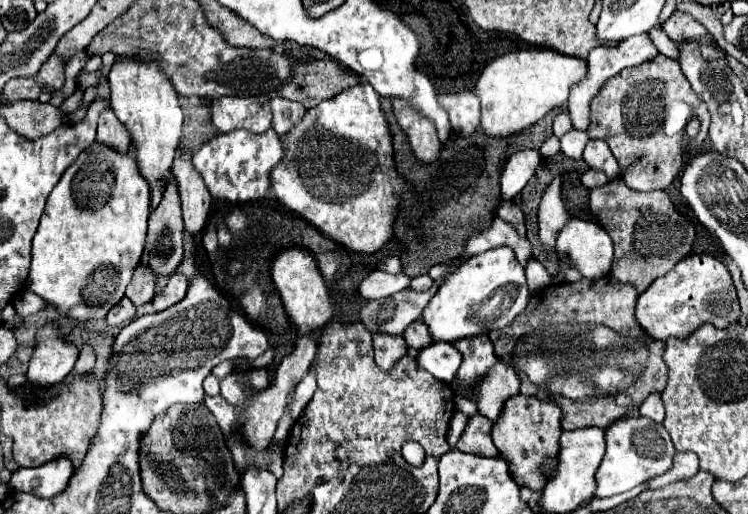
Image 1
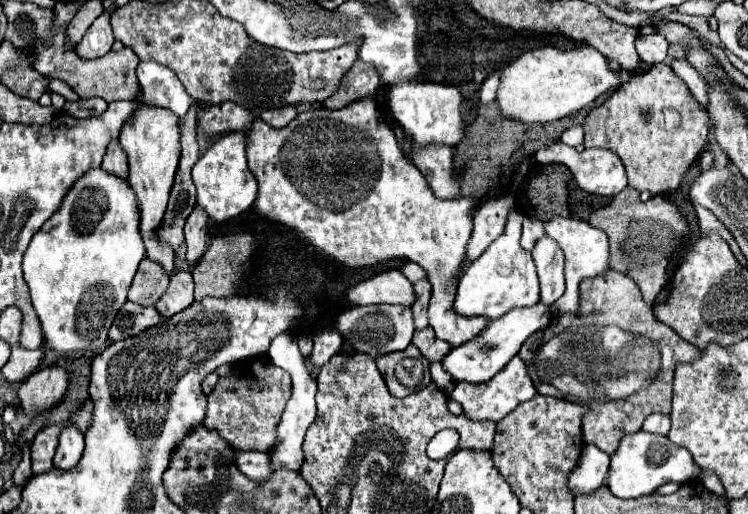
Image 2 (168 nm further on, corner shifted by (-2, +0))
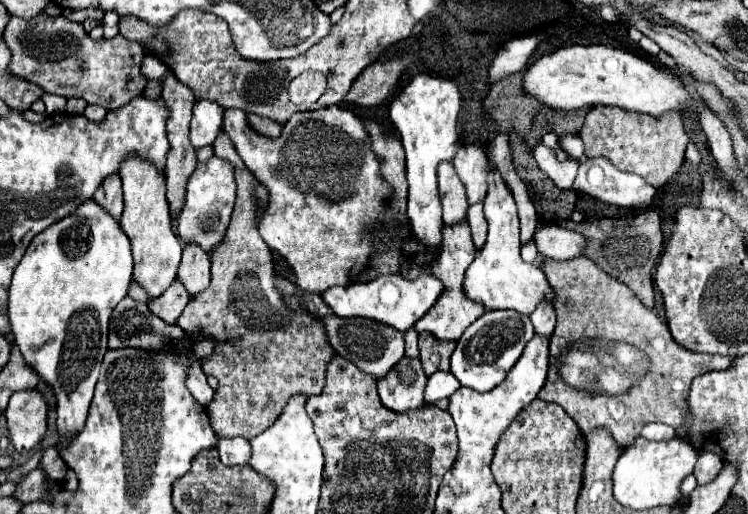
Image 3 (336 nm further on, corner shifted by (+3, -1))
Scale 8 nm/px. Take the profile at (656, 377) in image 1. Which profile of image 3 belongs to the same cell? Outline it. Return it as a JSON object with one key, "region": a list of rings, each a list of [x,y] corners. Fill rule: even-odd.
{"region":[[[580,256],[566,262],[542,260],[540,268],[546,274],[550,286],[558,294],[558,302],[554,308],[558,314],[558,324],[550,340],[550,369],[546,384],[537,397],[562,406],[584,434],[588,434],[598,426],[604,426],[612,432],[614,440],[622,448],[626,448],[636,440],[636,424],[638,424],[638,434],[642,426],[648,422],[662,422],[672,428],[684,426],[688,418],[686,398],[692,380],[698,374],[710,370],[726,370],[732,366],[732,360],[728,356],[688,352],[684,346],[676,344],[668,326],[650,308],[642,306],[642,302],[638,302],[638,298],[628,286],[604,274],[602,268],[598,268],[590,258]],[[606,332],[616,332],[616,340],[624,340],[626,344],[636,346],[648,356],[650,368],[646,376],[640,380],[638,386],[632,386],[626,394],[618,394],[618,396],[594,396],[584,390],[568,386],[560,376],[558,358],[576,340],[606,338],[608,336]]]}

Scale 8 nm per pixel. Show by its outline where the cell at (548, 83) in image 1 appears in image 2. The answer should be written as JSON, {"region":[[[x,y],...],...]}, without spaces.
{"region":[[[541,47],[523,53],[501,71],[495,101],[499,111],[509,119],[525,125],[551,123],[579,111],[581,107],[587,107],[605,91],[621,87],[625,81],[629,81],[629,77],[629,71],[611,71],[607,67],[607,59],[591,47],[579,47],[573,51]]]}

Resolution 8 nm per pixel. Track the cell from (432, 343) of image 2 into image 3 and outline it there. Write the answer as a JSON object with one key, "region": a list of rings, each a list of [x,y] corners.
{"region":[[[422,332],[418,336],[420,362],[434,362],[434,366],[450,366],[450,356],[456,348],[454,340],[438,340],[434,334]]]}

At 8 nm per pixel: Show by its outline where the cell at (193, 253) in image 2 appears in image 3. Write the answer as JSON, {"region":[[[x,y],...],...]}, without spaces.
{"region":[[[200,246],[184,248],[178,280],[184,284],[190,296],[196,296],[210,286],[210,256]]]}

